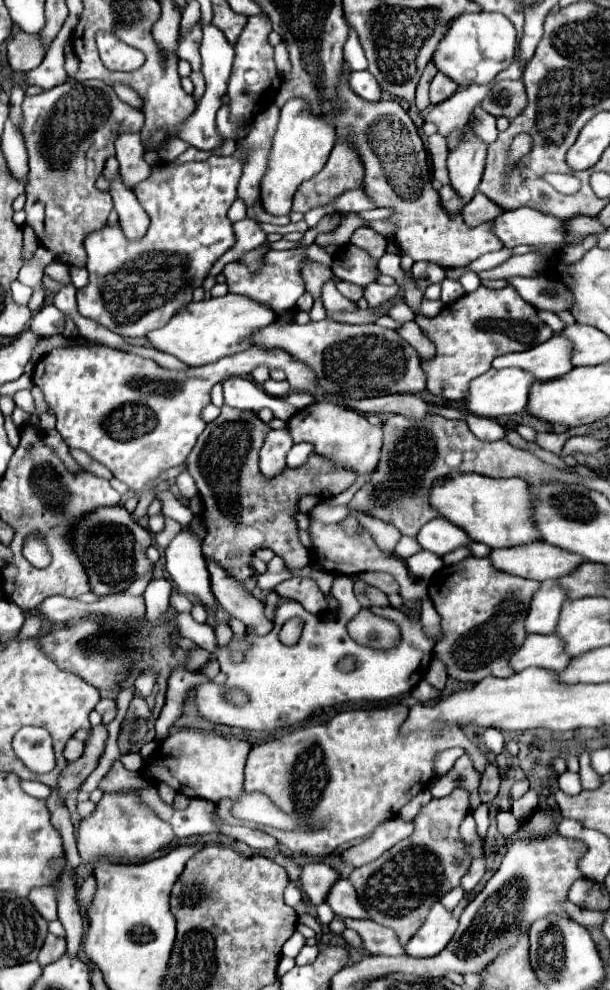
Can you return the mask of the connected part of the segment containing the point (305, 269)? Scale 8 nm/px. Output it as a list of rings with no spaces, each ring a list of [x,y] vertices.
[[[304,260],[302,266],[300,266],[300,274],[304,278],[304,284],[306,284],[306,292],[310,292],[314,298],[320,296],[320,290],[322,290],[322,284],[332,276],[330,268],[328,266],[322,266],[318,262],[312,262],[312,260]]]

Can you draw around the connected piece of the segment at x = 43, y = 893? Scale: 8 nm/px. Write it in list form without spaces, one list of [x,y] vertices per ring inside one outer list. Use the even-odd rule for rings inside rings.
[[[42,886],[42,888],[36,888],[28,894],[28,900],[36,906],[36,910],[40,912],[42,918],[46,918],[48,922],[56,920],[58,918],[58,902],[56,902],[56,892],[58,888],[56,886]]]

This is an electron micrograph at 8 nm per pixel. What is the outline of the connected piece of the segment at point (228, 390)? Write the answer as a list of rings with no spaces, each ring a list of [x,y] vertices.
[[[234,376],[234,378],[224,380],[222,386],[224,386],[224,402],[232,408],[252,410],[252,412],[260,412],[262,408],[270,408],[274,412],[274,416],[280,420],[288,420],[296,412],[294,406],[286,404],[282,398],[270,396],[256,382],[248,380],[248,378]]]

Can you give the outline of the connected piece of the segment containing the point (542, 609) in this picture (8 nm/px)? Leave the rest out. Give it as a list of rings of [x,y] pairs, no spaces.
[[[556,580],[542,582],[540,590],[536,590],[532,596],[532,606],[528,610],[528,618],[524,620],[524,630],[528,630],[528,634],[552,634],[564,600],[566,592],[556,584]]]

